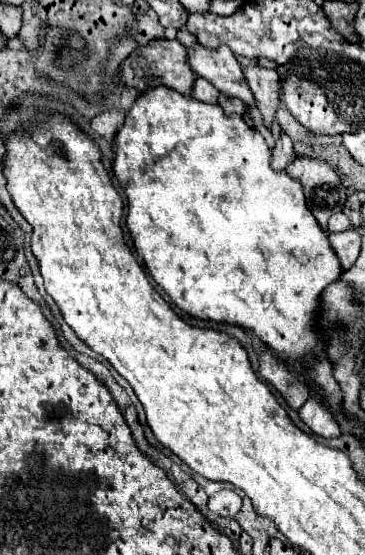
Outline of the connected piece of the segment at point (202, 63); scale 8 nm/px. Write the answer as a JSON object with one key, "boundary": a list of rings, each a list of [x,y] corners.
{"boundary":[[[195,44],[187,54],[187,62],[197,76],[207,78],[217,90],[225,94],[233,94],[243,100],[245,106],[255,106],[251,98],[251,90],[247,90],[247,82],[243,78],[241,66],[235,54],[227,46],[219,46],[217,50],[209,50],[201,44]]]}

